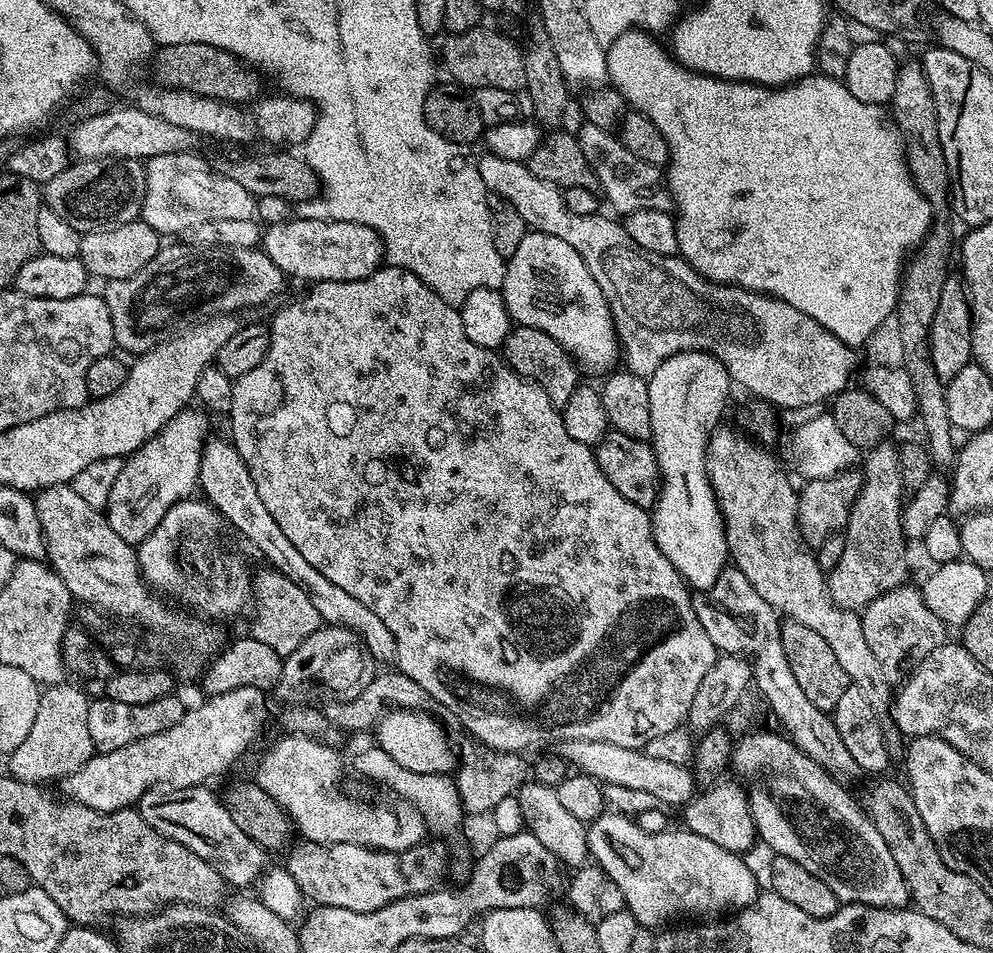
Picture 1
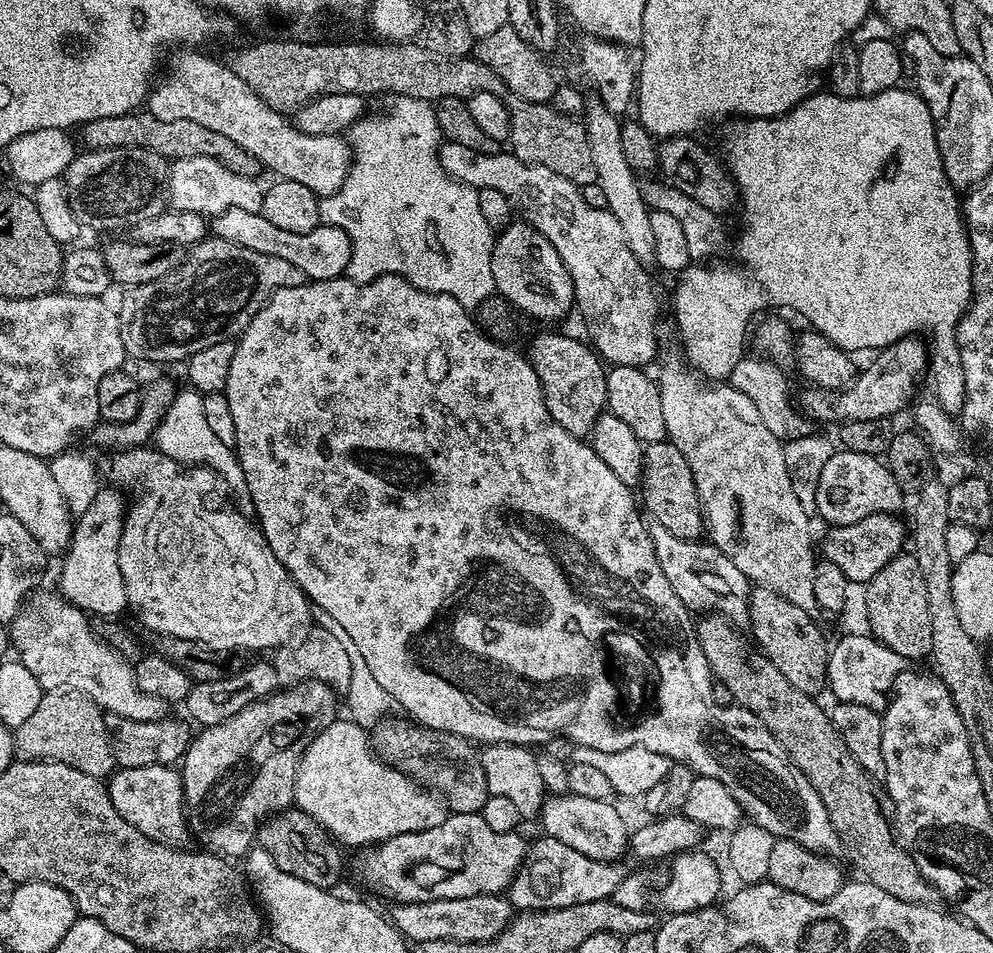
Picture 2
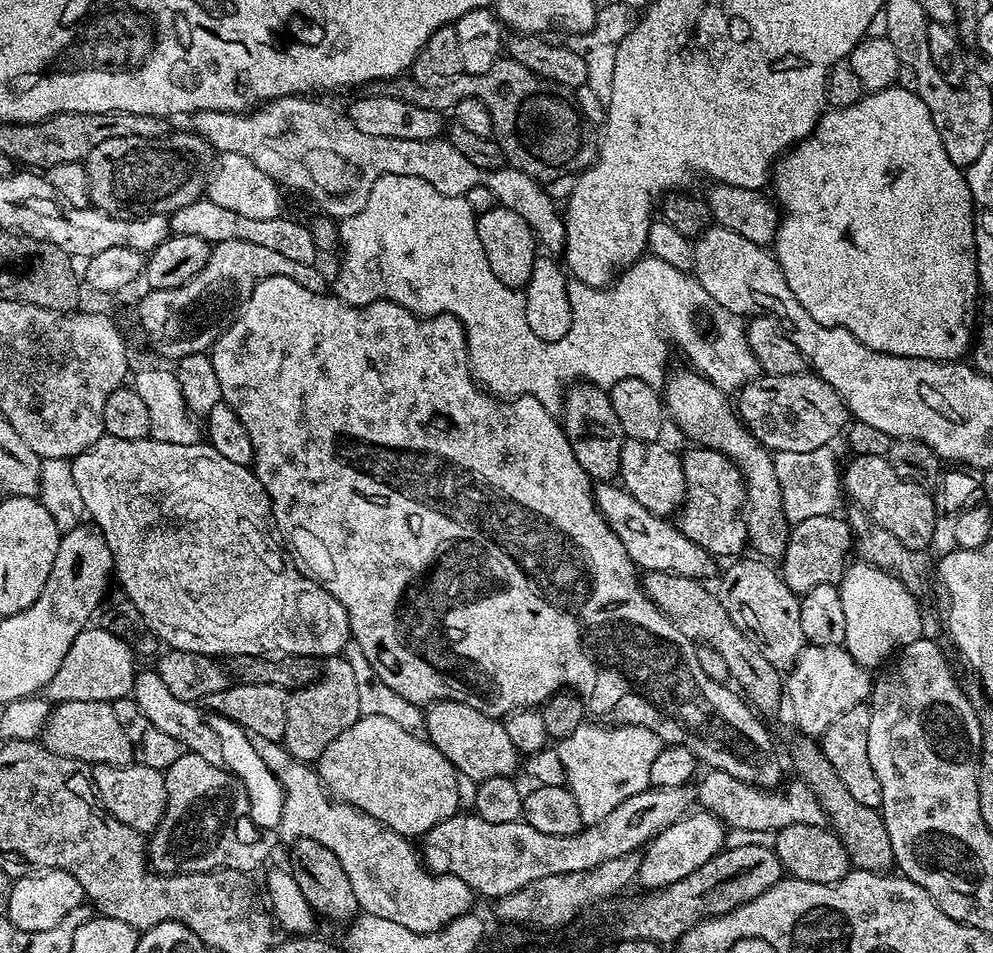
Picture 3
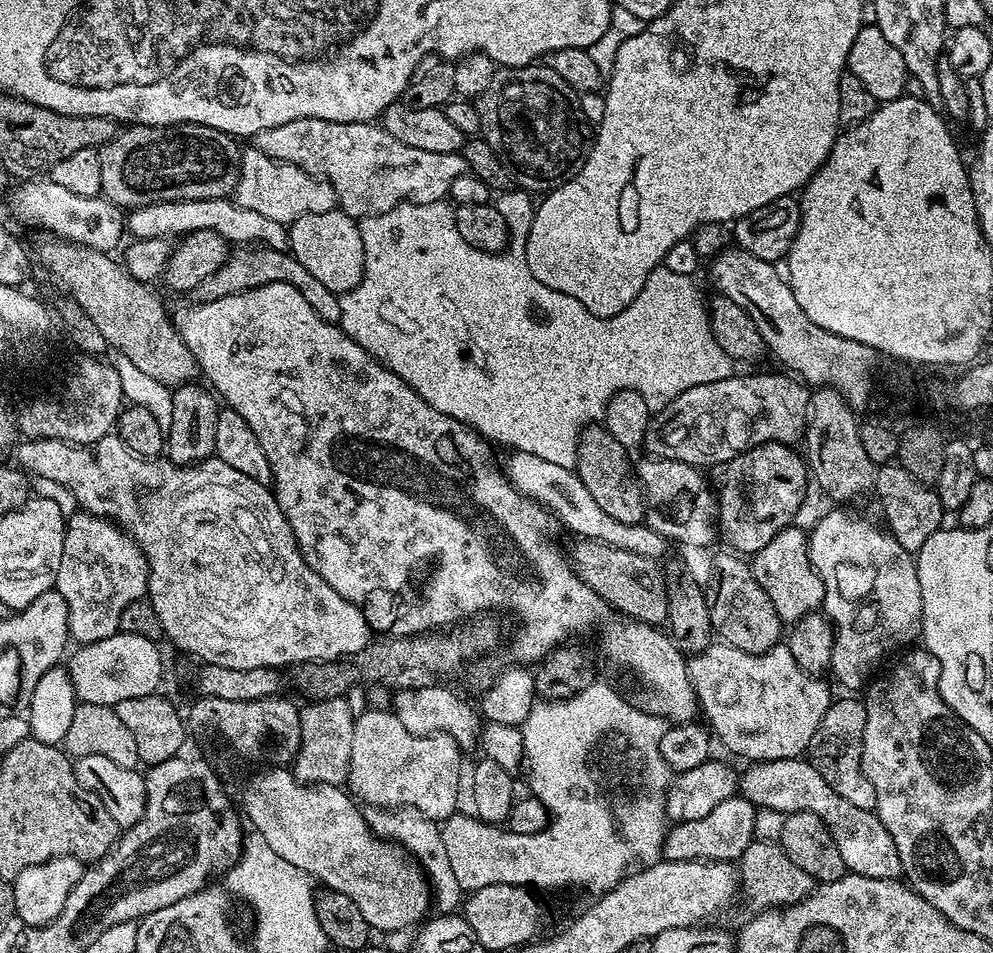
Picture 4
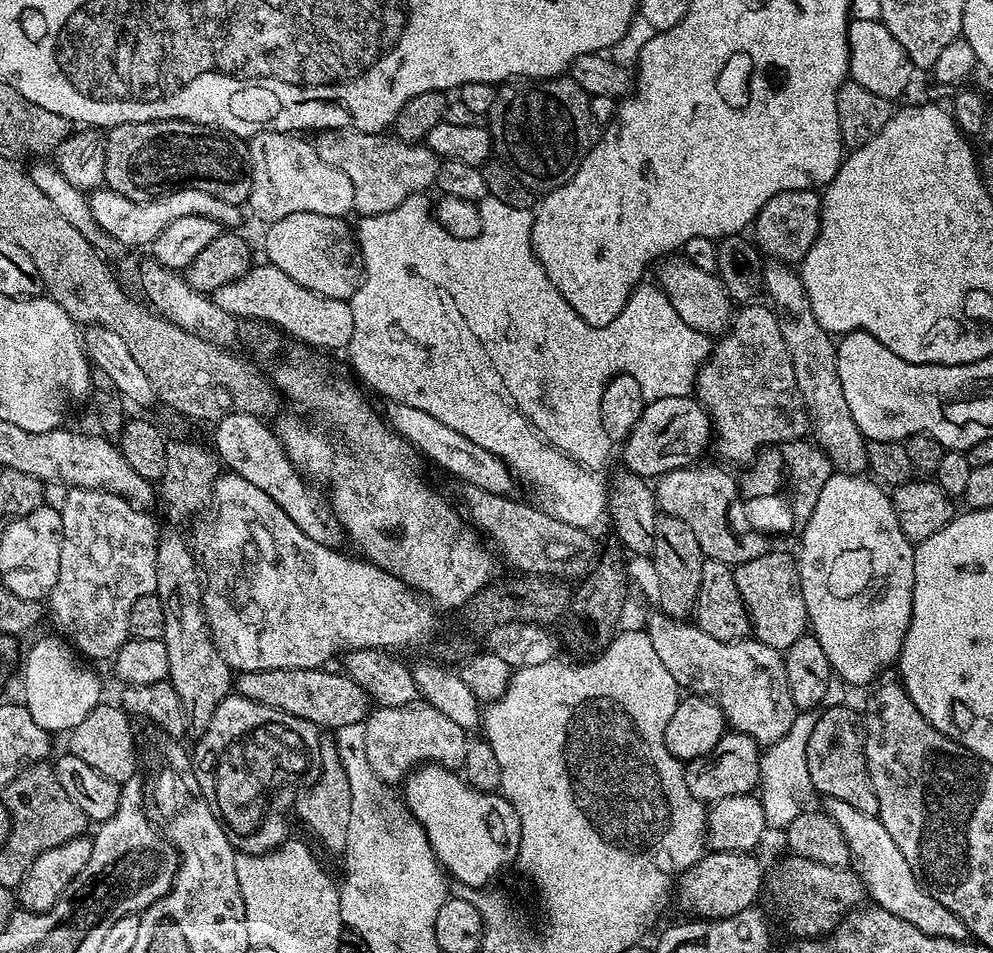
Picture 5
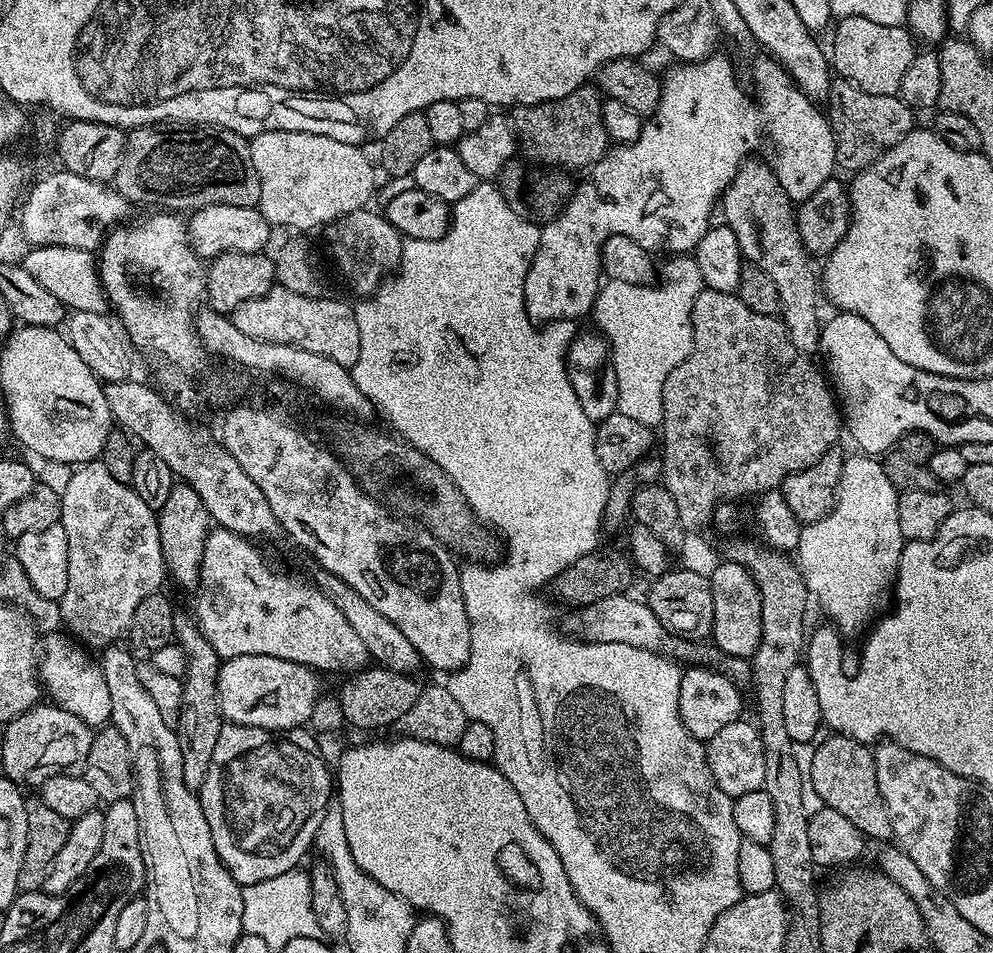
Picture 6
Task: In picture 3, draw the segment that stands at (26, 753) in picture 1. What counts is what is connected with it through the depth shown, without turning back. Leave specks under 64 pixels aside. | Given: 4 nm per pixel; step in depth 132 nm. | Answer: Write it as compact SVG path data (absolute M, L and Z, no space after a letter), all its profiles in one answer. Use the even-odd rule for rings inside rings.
M106 700L102 702L59 701L49 711L48 720L41 728L38 740L46 750L62 758L79 760L84 766L108 764L112 768L124 768L134 760L126 733L123 732L111 703Z

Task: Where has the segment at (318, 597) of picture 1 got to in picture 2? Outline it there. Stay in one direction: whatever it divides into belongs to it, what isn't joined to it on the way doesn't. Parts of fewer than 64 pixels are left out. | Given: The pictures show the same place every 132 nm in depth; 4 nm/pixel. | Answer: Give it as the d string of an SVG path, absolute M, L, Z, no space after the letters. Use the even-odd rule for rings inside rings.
M192 388L177 391L168 404L159 426L153 432L153 443L157 451L164 456L184 465L203 465L211 469L218 476L223 489L233 500L239 511L249 511L252 499L249 496L249 487L246 484L245 471L237 460L235 449L223 445L212 433L207 419L203 416L203 395Z

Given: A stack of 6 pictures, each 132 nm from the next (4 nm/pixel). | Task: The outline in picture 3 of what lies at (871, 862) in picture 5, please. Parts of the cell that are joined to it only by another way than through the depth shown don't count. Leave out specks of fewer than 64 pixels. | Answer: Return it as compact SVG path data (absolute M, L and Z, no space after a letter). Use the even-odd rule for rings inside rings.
M708 770L705 773L704 777L699 777L700 785L695 785L695 799L703 811L716 816L729 829L777 833L791 824L825 827L826 817L818 798L810 790L810 786L806 786L799 778L793 779L793 784L785 783L784 792L780 792L781 790L755 788L753 784L742 782L725 772Z

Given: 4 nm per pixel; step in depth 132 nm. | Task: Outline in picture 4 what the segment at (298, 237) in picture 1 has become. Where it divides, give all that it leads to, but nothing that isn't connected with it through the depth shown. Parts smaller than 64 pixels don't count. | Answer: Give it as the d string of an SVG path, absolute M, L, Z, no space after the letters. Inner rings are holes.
M232 198L167 200L161 204L147 204L141 208L131 209L127 213L126 228L137 240L145 240L151 236L179 238L194 230L214 230L214 234L222 234L222 238L232 246L257 244L281 250L289 247L289 229L285 225L274 222L274 218L265 218L255 210L246 210L246 206L237 204Z

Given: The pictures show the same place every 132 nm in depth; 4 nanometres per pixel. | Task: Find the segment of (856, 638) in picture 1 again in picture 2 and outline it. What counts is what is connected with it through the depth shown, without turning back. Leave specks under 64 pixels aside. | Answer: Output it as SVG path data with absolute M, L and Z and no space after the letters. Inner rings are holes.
M679 355L676 356L665 358L658 375L662 414L666 418L667 439L682 450L686 466L690 466L690 474L694 474L707 539L722 550L753 585L774 590L782 594L782 598L794 602L794 606L815 613L818 607L814 596L814 572L818 552L812 549L810 513L798 502L786 470L782 441L770 434L770 426L762 422L758 406L754 406L742 390L733 388L728 382L706 382Z

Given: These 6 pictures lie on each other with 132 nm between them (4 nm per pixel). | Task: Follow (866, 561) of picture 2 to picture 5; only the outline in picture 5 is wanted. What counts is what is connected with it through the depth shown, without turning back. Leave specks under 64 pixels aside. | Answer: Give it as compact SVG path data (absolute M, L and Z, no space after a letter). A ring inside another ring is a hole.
M770 550L762 558L735 565L732 573L738 594L748 607L750 632L766 646L787 650L809 631L806 602L803 601L797 561L784 552Z

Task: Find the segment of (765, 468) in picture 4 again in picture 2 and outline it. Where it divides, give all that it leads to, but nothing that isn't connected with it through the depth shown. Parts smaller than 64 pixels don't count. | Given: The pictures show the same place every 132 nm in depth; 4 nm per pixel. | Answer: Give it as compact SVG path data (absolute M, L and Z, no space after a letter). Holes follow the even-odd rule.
M667 439L645 447L644 469L640 475L638 496L642 501L643 511L649 517L652 515L651 519L655 523L666 526L666 530L670 530L674 538L700 540L705 535L704 514L700 510L698 490L694 486L694 474L690 474L690 466L686 466L682 450L678 450L678 446L674 446Z

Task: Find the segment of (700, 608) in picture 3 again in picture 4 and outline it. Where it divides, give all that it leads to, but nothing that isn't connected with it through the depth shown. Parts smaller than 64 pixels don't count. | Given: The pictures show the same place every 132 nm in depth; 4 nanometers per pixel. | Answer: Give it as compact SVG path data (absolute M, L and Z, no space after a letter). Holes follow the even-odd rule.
M591 538L577 539L576 549L572 552L572 560L570 559L570 567L573 572L579 576L586 586L590 586L592 590L601 596L603 601L613 604L618 611L621 612L621 617L639 620L642 624L650 624L660 626L668 619L668 585L664 582L661 569L656 569L658 566L656 560L648 560L642 554L634 554L630 550L622 550L615 548L613 544L604 544L600 540Z

